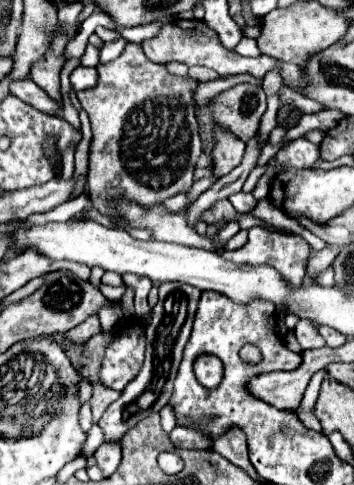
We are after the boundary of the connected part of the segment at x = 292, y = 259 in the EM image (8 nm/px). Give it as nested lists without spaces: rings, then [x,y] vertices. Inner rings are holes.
[[[250,228],[250,236],[248,242],[240,248],[240,250],[222,252],[224,259],[231,259],[233,262],[239,264],[261,265],[268,262],[270,266],[274,266],[282,275],[284,280],[292,284],[292,286],[299,286],[302,284],[306,275],[306,268],[304,268],[304,260],[310,256],[310,246],[304,238],[300,236],[288,236],[288,234],[280,234],[280,232],[270,232],[264,228]]]

